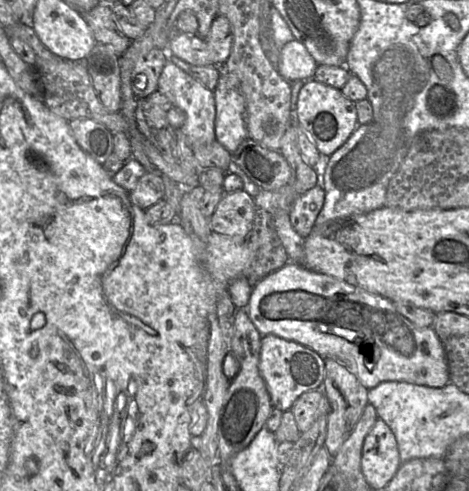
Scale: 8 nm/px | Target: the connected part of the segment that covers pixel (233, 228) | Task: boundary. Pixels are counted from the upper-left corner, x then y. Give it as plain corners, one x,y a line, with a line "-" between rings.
242,189
224,193
210,217
210,228
221,235
247,238
253,228
253,222
253,198

